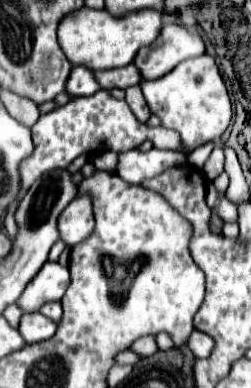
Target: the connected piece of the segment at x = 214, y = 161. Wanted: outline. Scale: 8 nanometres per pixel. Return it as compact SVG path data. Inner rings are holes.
M216 146L216 148L212 150L208 162L204 164L202 172L204 172L204 176L206 176L208 180L214 180L214 178L222 172L222 168L224 168L224 152L222 152L220 146Z

